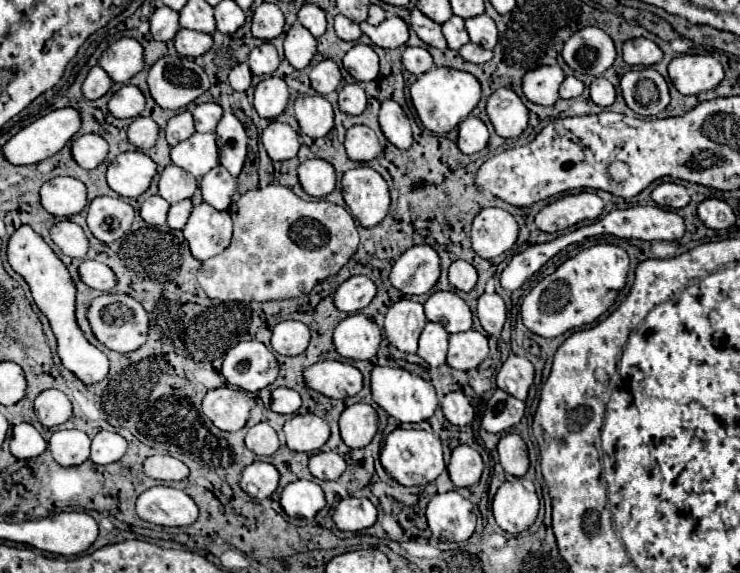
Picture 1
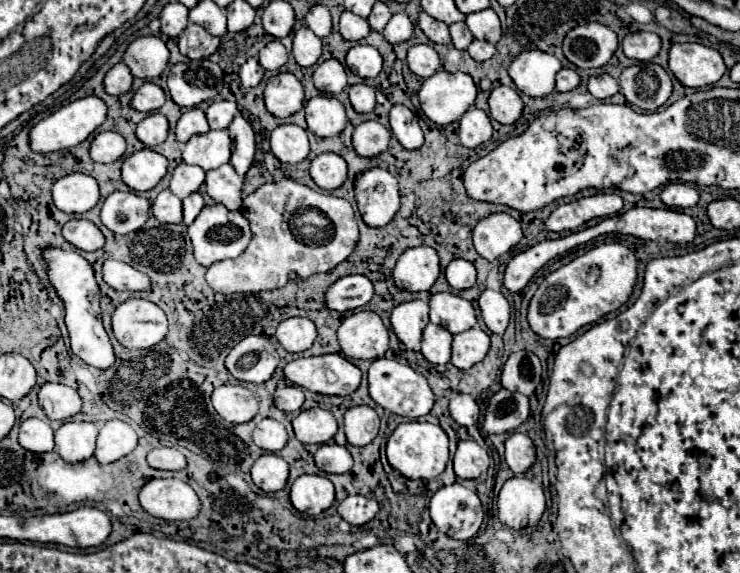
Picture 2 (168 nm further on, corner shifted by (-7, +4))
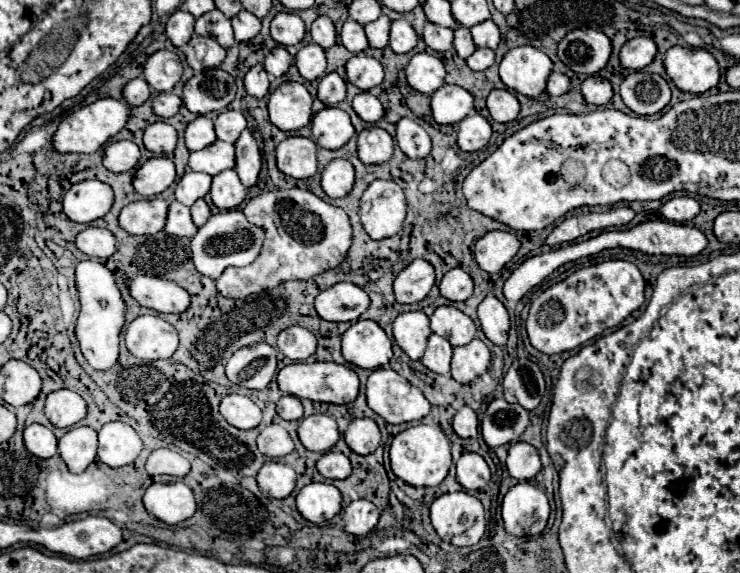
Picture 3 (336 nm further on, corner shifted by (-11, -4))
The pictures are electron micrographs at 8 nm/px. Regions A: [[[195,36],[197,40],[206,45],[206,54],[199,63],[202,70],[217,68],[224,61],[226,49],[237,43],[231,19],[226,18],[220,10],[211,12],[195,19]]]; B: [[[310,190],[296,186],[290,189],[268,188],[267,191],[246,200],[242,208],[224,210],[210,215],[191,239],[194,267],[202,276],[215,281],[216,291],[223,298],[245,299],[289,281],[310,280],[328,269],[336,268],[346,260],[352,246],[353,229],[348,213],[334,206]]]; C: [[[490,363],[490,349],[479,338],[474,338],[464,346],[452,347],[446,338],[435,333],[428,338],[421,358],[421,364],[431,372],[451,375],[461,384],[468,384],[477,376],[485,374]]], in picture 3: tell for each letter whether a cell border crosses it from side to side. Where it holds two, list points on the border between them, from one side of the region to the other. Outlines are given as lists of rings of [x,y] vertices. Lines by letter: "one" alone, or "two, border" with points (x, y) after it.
A: two, border (198, 37), (213, 37), (225, 49)
B: two, border (242, 208), (241, 212), (263, 231), (260, 251), (250, 263), (228, 267), (214, 280)
C: two, border (453, 347), (450, 359), (451, 374)

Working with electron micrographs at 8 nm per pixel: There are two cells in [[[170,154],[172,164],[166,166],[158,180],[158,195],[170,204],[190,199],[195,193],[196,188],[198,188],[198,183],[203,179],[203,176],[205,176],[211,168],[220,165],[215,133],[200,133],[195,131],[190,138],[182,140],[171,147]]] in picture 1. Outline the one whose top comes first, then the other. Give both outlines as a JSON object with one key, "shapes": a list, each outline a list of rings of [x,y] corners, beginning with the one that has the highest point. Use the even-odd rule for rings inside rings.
{"shapes":[[[[195,131],[190,138],[171,147],[170,154],[172,163],[191,173],[198,182],[211,168],[220,165],[215,133]]],[[[169,164],[158,180],[158,195],[170,204],[190,199],[198,188],[198,180],[175,164]]]]}

